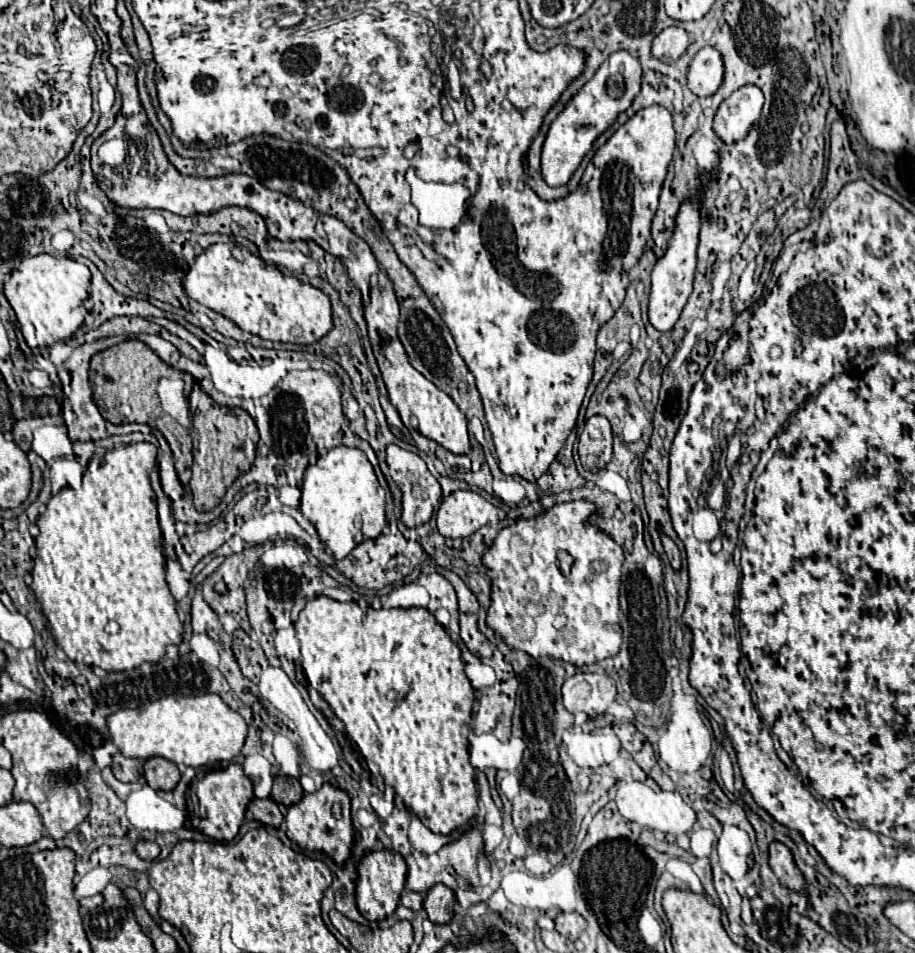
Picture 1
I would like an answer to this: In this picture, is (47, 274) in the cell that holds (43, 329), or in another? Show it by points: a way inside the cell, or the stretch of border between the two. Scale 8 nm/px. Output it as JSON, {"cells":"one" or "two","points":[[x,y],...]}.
{"cells":"one","points":[[41,328],[37,320],[52,314]]}

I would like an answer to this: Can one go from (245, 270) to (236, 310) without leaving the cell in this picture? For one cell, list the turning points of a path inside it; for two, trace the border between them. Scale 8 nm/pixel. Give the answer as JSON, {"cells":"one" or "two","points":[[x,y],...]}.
{"cells":"one","points":[[247,279],[240,299]]}

